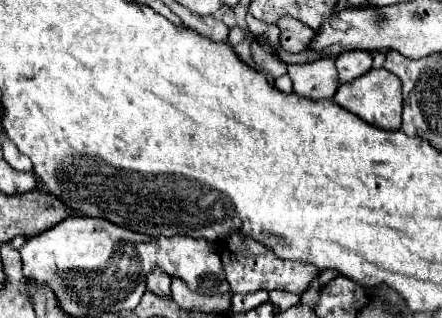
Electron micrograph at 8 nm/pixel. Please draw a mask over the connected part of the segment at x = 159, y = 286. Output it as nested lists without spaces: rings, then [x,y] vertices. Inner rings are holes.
[[[153,270],[147,278],[147,288],[161,296],[161,298],[171,298],[171,278],[167,278],[167,274],[163,274],[161,270]]]

